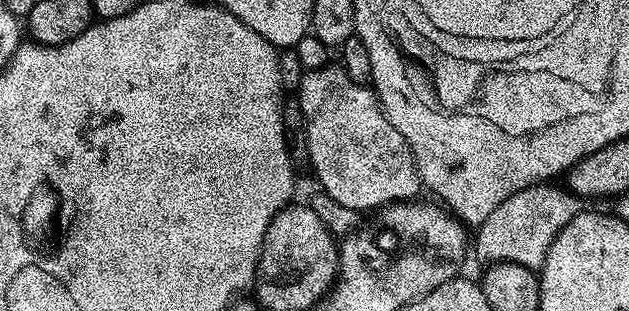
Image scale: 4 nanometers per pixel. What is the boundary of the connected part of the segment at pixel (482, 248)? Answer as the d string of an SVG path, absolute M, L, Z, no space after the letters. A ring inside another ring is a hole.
M556 183L530 186L508 197L495 212L490 213L477 228L476 253L484 263L514 263L530 270L541 268L560 229L586 209L583 196L562 187L556 186Z

